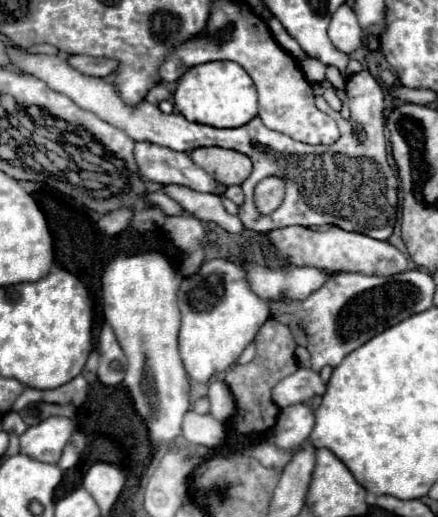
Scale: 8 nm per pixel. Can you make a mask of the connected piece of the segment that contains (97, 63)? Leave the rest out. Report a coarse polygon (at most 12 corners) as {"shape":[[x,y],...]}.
{"shape":[[85,55],[67,61],[79,73],[101,79],[113,75],[117,63]]}

